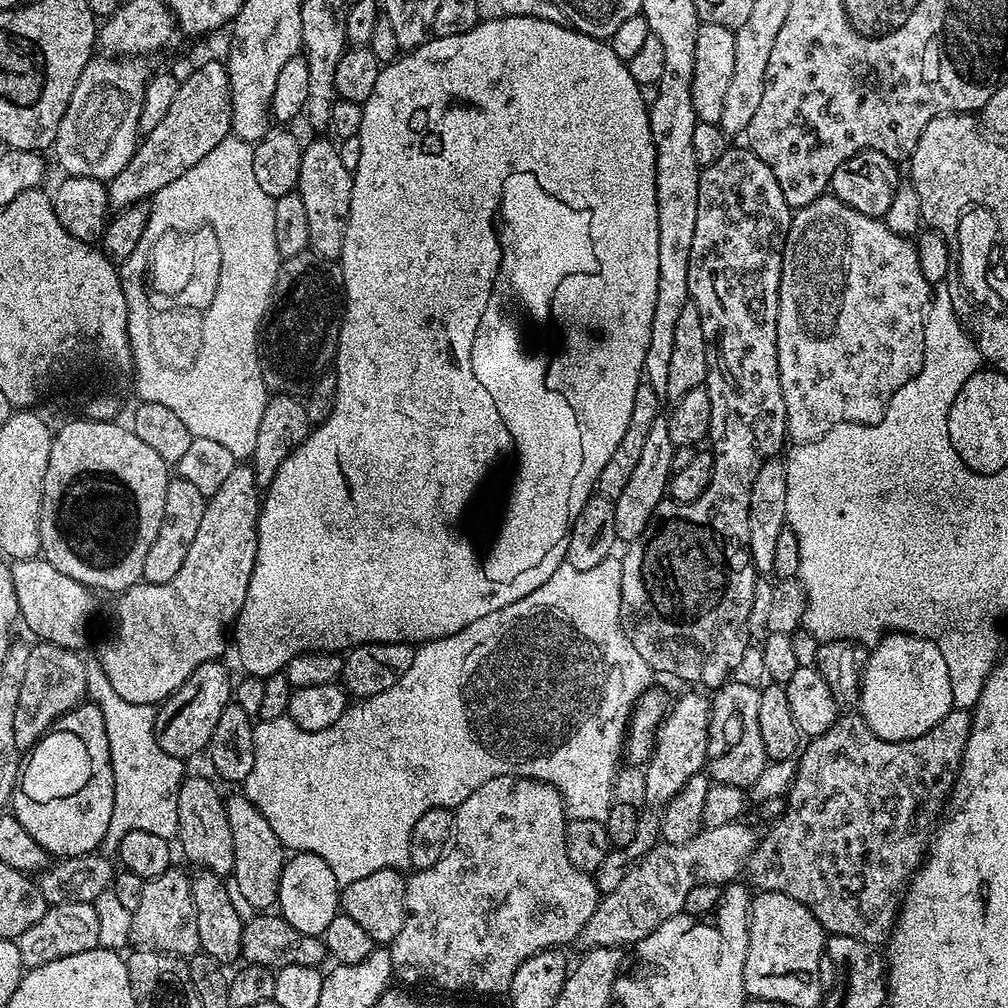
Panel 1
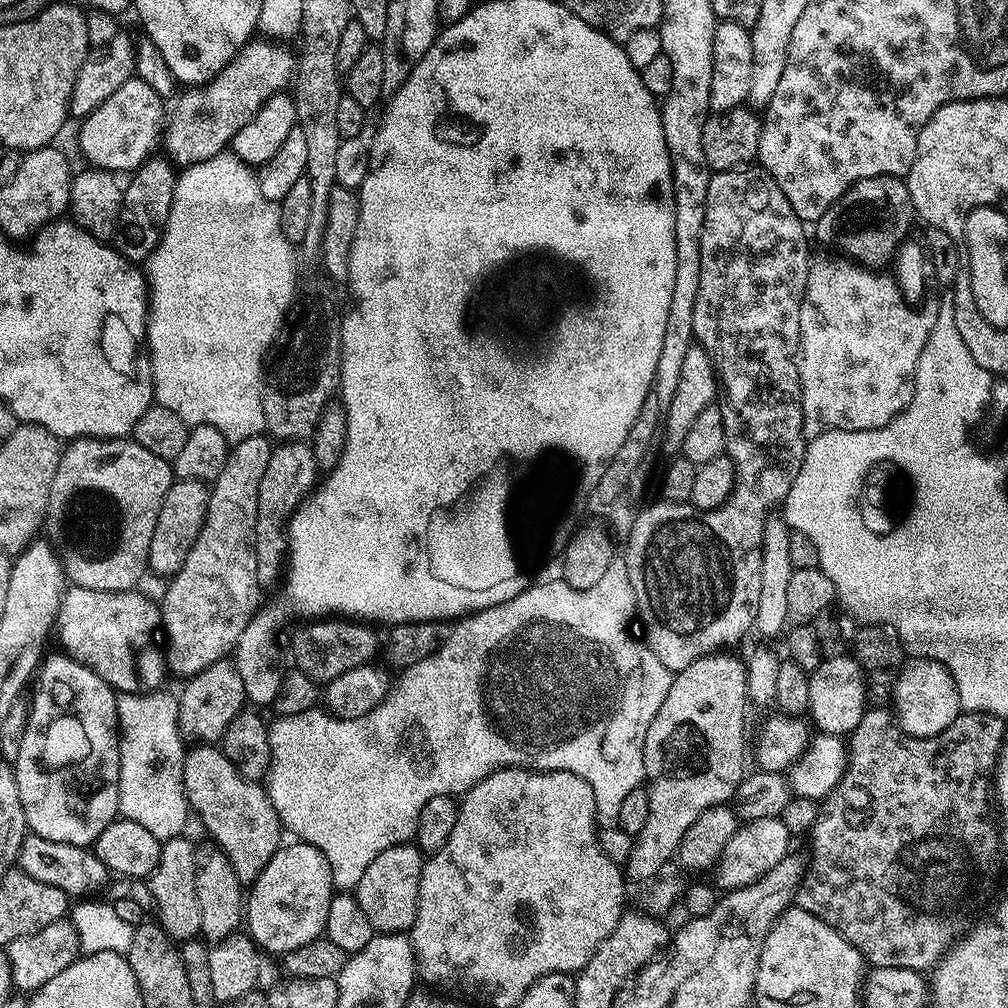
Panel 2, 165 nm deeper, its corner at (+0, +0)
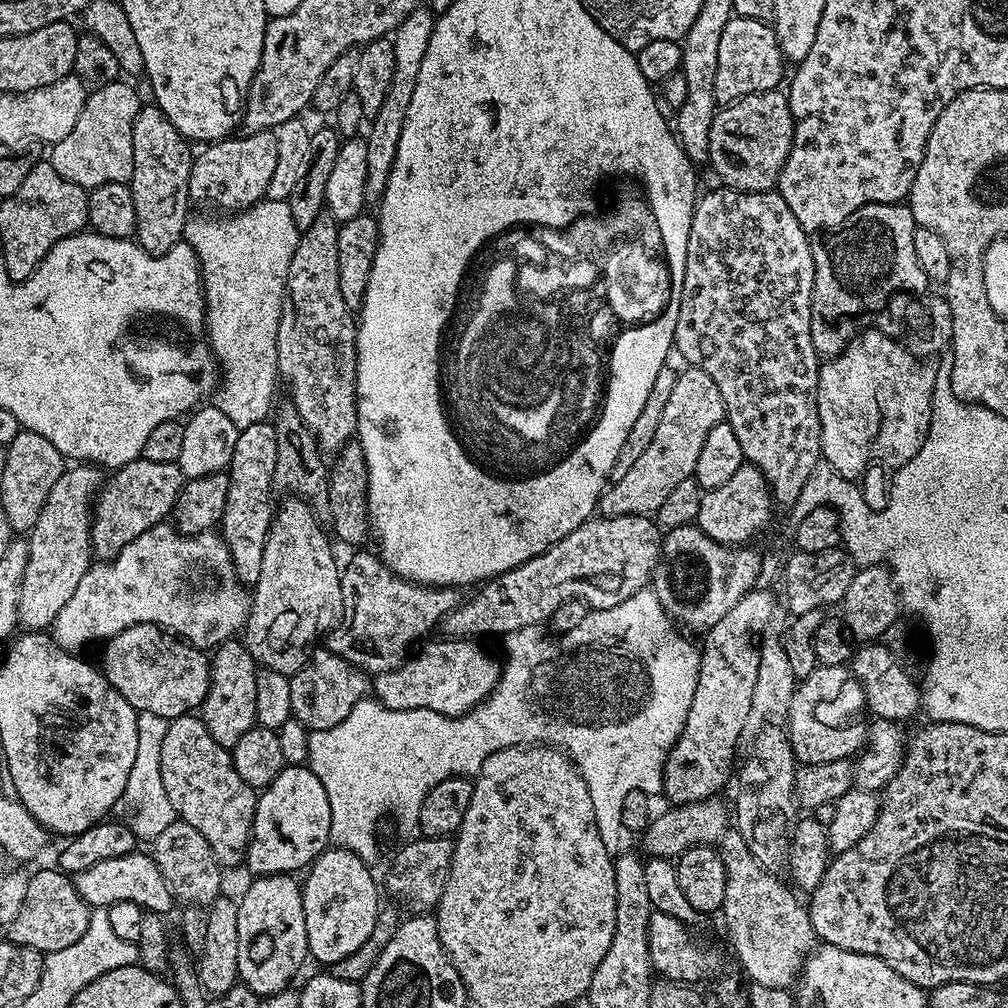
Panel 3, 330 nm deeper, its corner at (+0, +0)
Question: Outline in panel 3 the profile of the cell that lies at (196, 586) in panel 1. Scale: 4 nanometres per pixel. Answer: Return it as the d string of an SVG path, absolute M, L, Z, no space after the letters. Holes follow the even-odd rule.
M265 422L241 428L238 443L234 445L234 458L226 469L230 490L226 494L226 510L218 528L236 564L236 577L245 586L256 585L258 574L262 574L262 550L266 546L274 515L274 462L278 462L275 423Z

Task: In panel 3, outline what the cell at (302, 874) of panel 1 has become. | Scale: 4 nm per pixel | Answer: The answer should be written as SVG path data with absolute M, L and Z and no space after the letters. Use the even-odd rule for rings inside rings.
M281 874L279 876L256 876L253 884L244 892L244 897L239 897L236 909L238 910L238 977L248 989L255 992L257 996L273 996L275 992L283 992L289 987L288 984L296 976L296 971L303 966L304 960L309 959L308 943L306 942L306 930L304 929L304 915L300 905L301 881L292 874Z

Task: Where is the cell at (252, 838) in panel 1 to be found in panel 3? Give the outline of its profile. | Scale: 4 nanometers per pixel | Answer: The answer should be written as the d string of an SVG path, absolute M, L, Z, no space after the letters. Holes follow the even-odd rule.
M189 714L169 719L166 738L162 741L162 786L166 786L166 798L170 798L170 806L174 806L177 817L194 826L194 830L198 830L198 834L210 842L210 850L219 864L228 869L245 859L258 792L238 778L231 751L218 746L218 742L210 738L210 730L206 730L199 715Z

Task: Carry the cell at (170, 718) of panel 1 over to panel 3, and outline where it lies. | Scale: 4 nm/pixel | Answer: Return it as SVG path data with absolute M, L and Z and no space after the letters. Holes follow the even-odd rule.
M233 638L224 641L211 653L208 669L208 689L206 698L199 706L198 715L206 730L210 730L210 738L214 738L218 746L230 750L238 742L238 738L242 738L242 734L246 734L246 730L256 724L254 690L258 665L246 645Z

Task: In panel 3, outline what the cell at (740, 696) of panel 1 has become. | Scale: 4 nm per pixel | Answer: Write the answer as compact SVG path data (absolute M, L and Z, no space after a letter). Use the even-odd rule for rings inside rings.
M848 664L819 665L805 680L797 683L790 700L786 735L792 744L792 753L800 764L834 762L855 757L865 747L868 735L869 725L866 720L864 724L864 716L864 691L852 675L851 667Z

